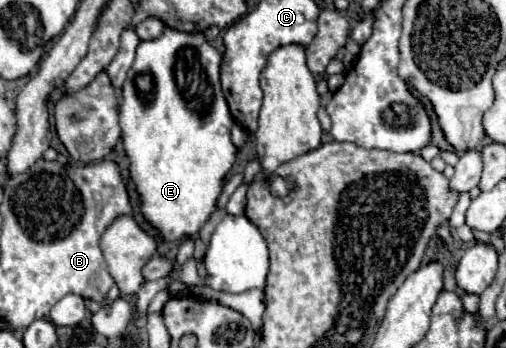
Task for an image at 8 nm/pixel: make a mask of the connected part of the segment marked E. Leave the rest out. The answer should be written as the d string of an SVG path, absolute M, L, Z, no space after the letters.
M166 26L160 38L140 42L136 60L122 88L120 126L124 150L130 158L130 176L140 194L144 218L162 232L164 240L184 240L204 226L216 208L224 176L236 160L236 146L230 140L234 120L222 96L218 78L220 62L222 54L208 44L202 32L188 34Z

